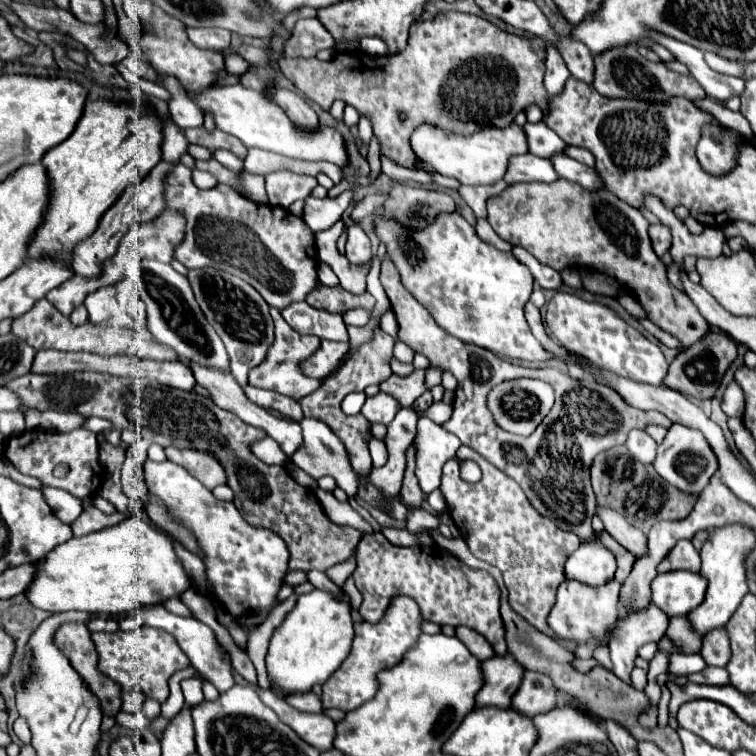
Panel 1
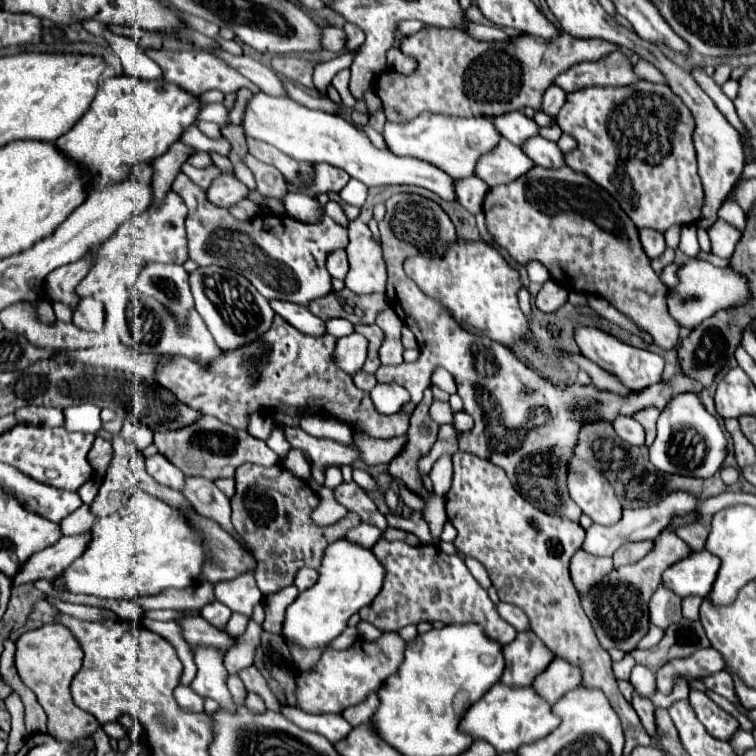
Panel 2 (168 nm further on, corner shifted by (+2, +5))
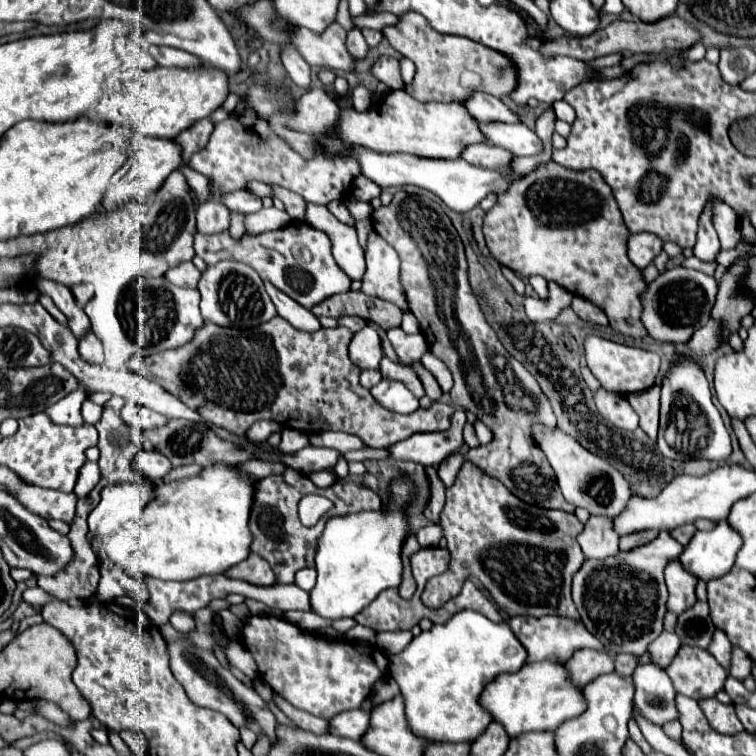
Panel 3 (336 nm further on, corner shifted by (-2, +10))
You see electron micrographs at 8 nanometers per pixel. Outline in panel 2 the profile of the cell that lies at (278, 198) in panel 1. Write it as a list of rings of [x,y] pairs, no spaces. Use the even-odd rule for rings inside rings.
[[[246,156],[244,160],[256,180],[256,192],[262,196],[270,196],[270,198],[284,198],[288,194],[288,184],[284,180],[284,176],[270,164],[264,164],[252,156]]]

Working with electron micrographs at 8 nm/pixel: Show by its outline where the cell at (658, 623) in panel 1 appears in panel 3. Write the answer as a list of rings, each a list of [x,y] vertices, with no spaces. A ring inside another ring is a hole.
[[[670,559],[666,565],[666,585],[668,585],[668,611],[674,613],[682,613],[688,607],[694,605],[696,601],[696,583],[698,579],[692,573],[686,573],[686,569],[682,569],[682,563],[676,559]]]

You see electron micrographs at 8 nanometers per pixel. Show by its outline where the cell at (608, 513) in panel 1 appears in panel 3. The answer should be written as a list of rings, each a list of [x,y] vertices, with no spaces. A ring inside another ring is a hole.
[[[532,425],[530,435],[534,445],[538,445],[538,449],[542,449],[546,459],[550,461],[560,491],[568,503],[588,509],[590,515],[618,517],[618,513],[622,513],[626,501],[630,499],[630,487],[622,473],[618,473],[618,469],[614,469],[606,459],[584,449],[578,441],[574,441],[574,437],[562,433],[562,429],[558,427],[548,429],[546,425]]]

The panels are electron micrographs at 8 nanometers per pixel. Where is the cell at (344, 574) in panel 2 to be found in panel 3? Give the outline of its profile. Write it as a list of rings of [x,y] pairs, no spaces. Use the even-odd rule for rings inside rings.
[[[400,475],[388,483],[388,497],[380,511],[328,519],[322,535],[318,537],[318,581],[310,591],[310,603],[316,615],[326,619],[352,617],[368,607],[380,591],[400,585],[402,545],[412,535],[406,509],[414,503],[414,495],[414,481],[408,475]]]

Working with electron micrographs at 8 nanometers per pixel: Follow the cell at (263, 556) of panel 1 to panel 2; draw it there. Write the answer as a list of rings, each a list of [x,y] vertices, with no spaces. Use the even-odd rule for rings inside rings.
[[[162,454],[146,458],[146,472],[156,482],[160,482],[160,484],[164,484],[168,488],[174,488],[174,490],[182,490],[184,488],[186,476],[174,464],[170,464]]]

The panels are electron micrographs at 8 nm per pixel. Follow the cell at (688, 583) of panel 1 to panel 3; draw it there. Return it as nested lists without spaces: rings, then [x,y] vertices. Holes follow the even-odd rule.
[[[718,521],[710,531],[696,531],[690,545],[680,555],[680,561],[692,575],[702,581],[710,581],[732,569],[740,547],[742,537],[738,537],[726,521]]]

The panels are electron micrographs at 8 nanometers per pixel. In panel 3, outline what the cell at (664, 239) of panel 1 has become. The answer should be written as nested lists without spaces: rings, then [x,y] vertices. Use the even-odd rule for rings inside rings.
[[[636,233],[628,239],[628,257],[634,267],[648,267],[662,251],[662,241],[652,233]]]

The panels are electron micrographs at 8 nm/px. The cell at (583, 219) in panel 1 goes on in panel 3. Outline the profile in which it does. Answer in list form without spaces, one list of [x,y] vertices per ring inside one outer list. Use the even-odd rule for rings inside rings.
[[[548,163],[538,167],[524,179],[512,183],[512,187],[498,197],[496,207],[484,215],[484,237],[490,253],[500,265],[510,267],[520,277],[540,275],[546,281],[554,281],[572,295],[580,295],[600,307],[610,327],[622,335],[644,337],[646,329],[642,327],[642,303],[640,293],[646,289],[640,269],[636,269],[626,255],[626,241],[630,237],[626,225],[622,223],[620,209],[614,201],[614,195],[602,175],[596,171],[572,171],[564,169],[558,163]]]

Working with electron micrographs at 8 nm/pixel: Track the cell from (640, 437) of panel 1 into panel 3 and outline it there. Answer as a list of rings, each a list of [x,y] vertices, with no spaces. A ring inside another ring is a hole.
[[[600,387],[594,393],[594,403],[596,403],[598,413],[602,413],[602,417],[606,421],[610,421],[612,425],[616,425],[618,429],[634,431],[638,427],[638,415],[630,407],[630,403],[626,399],[622,399],[622,395],[610,393]]]

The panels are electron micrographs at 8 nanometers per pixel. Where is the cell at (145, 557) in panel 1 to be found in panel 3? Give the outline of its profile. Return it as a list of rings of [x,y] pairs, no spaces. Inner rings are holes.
[[[210,465],[202,469],[198,477],[164,483],[156,489],[156,499],[142,511],[140,521],[130,521],[124,529],[104,537],[104,553],[110,553],[110,559],[136,581],[142,581],[144,575],[158,577],[162,581],[186,581],[208,573],[224,573],[250,555],[252,537],[248,515],[254,501],[254,483],[256,479],[232,465]]]

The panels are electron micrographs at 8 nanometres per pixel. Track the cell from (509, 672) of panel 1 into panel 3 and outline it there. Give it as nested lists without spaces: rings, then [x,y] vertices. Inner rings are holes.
[[[518,615],[518,617],[510,617],[508,619],[514,635],[518,637],[518,641],[526,647],[528,651],[528,663],[534,663],[534,661],[546,661],[546,659],[554,659],[554,661],[568,661],[574,651],[578,649],[584,649],[584,647],[590,647],[597,651],[604,651],[605,647],[594,639],[594,635],[590,635],[586,631],[586,627],[582,625],[582,621],[570,621],[568,617],[556,617],[556,615],[550,615],[550,617],[524,617],[524,615]]]

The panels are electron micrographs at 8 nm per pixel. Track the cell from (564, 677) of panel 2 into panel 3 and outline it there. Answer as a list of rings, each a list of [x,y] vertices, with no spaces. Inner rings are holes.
[[[580,649],[574,653],[572,659],[566,661],[566,667],[578,685],[588,685],[596,677],[604,673],[614,671],[614,659],[610,657],[608,651],[594,651],[594,649]]]

